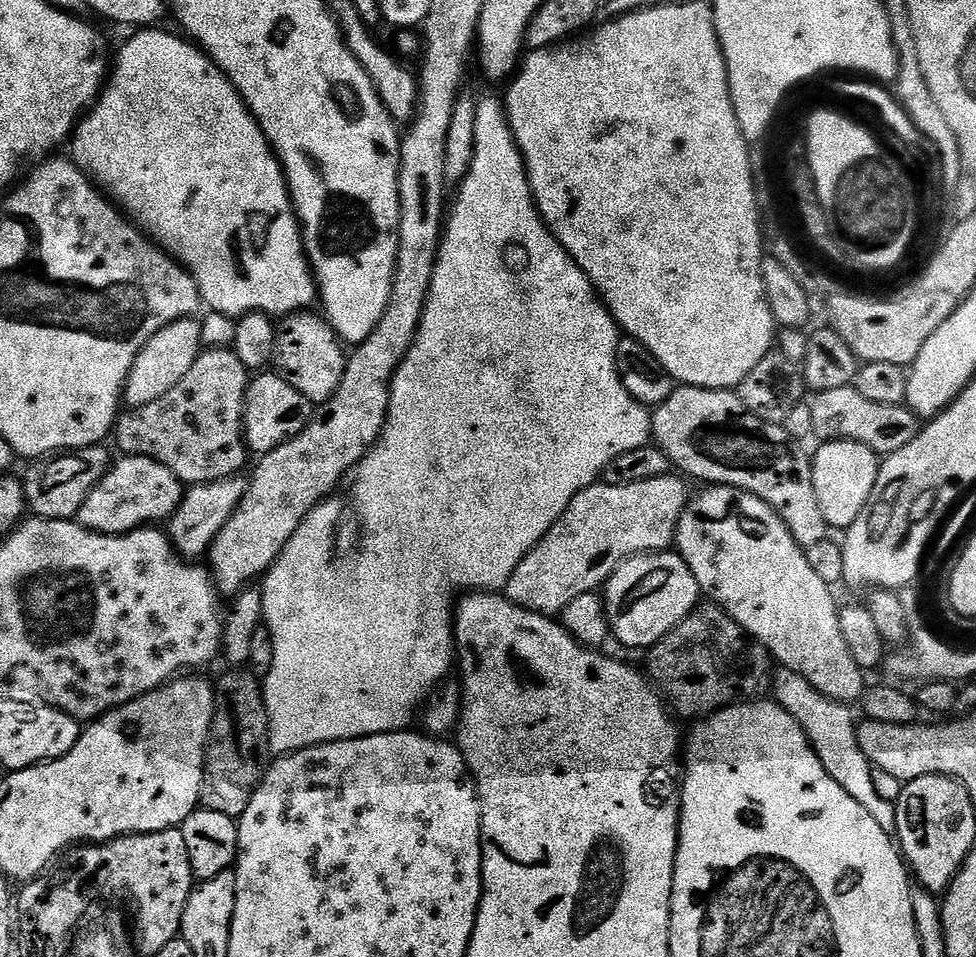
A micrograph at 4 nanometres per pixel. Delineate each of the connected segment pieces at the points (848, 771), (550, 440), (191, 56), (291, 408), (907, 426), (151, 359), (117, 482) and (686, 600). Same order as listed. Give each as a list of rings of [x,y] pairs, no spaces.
[[[777,667],[774,672],[774,700],[800,723],[818,762],[826,766],[826,774],[830,774],[830,778],[834,778],[834,782],[838,782],[858,806],[864,807],[882,830],[895,833],[896,805],[882,798],[874,787],[872,764],[866,754],[862,754],[862,746],[858,746],[858,720],[852,717],[853,709],[810,686],[802,674],[794,674],[794,670],[782,667]]]
[[[481,99],[477,106],[477,121],[475,123],[474,131],[474,158],[473,164],[469,168],[469,174],[465,177],[464,181],[460,183],[458,191],[455,193],[456,201],[451,201],[450,211],[446,216],[446,223],[442,233],[440,242],[440,249],[438,250],[438,258],[436,259],[436,269],[434,270],[434,278],[430,282],[430,290],[428,291],[428,301],[424,307],[424,313],[420,319],[420,325],[416,331],[416,340],[410,346],[410,350],[406,354],[406,358],[398,366],[398,370],[392,379],[392,389],[390,390],[390,406],[388,407],[388,417],[384,423],[384,429],[380,431],[380,436],[376,439],[376,445],[365,454],[363,460],[356,465],[354,469],[354,477],[356,481],[352,485],[347,485],[348,493],[345,494],[344,500],[339,500],[339,495],[333,494],[326,500],[321,500],[317,504],[315,510],[308,517],[303,520],[298,526],[298,530],[294,530],[294,538],[290,538],[290,542],[286,542],[286,546],[282,550],[282,554],[272,567],[264,573],[262,577],[262,591],[264,593],[264,624],[269,632],[272,634],[272,641],[274,642],[274,662],[270,666],[270,670],[263,677],[262,683],[264,686],[264,701],[268,707],[268,742],[272,745],[272,751],[276,754],[287,754],[289,752],[297,752],[303,748],[313,748],[319,744],[333,744],[339,740],[353,740],[354,738],[362,738],[363,736],[377,736],[378,734],[386,734],[387,732],[402,732],[409,727],[408,724],[412,720],[412,715],[417,715],[418,709],[427,701],[428,697],[445,683],[448,671],[453,671],[454,668],[454,609],[458,603],[458,595],[456,592],[468,594],[474,592],[496,592],[497,590],[507,589],[510,578],[514,574],[514,570],[518,570],[518,566],[522,562],[522,558],[526,558],[526,554],[530,554],[530,550],[534,550],[534,546],[538,546],[538,542],[542,542],[542,538],[550,531],[552,527],[558,522],[558,518],[562,518],[562,514],[570,506],[570,502],[582,490],[586,490],[591,484],[597,483],[603,477],[604,471],[610,462],[618,458],[619,455],[627,454],[630,450],[638,450],[640,447],[647,445],[653,439],[652,435],[652,417],[649,409],[644,405],[638,403],[635,398],[631,396],[626,390],[626,386],[622,386],[622,378],[616,369],[616,351],[618,350],[618,342],[622,339],[622,333],[616,323],[616,320],[608,313],[608,308],[605,306],[604,301],[601,300],[600,295],[597,294],[596,288],[590,282],[590,278],[582,270],[582,266],[578,266],[578,262],[574,262],[571,254],[562,247],[561,244],[552,236],[552,231],[544,224],[544,219],[540,217],[539,210],[536,209],[536,199],[532,196],[532,187],[528,181],[528,167],[524,164],[524,155],[520,152],[520,148],[516,145],[514,134],[508,125],[508,114],[504,110],[504,105],[499,99],[497,100],[484,100]]]
[[[136,30],[131,33],[132,36],[120,48],[120,53],[116,56],[116,65],[111,65],[110,75],[107,77],[106,83],[96,101],[96,103],[87,111],[87,114],[81,119],[80,123],[76,125],[74,135],[70,140],[70,159],[72,163],[79,166],[83,170],[85,176],[89,180],[95,182],[102,189],[105,196],[109,200],[115,202],[159,247],[163,248],[169,256],[178,264],[184,265],[188,269],[188,273],[194,278],[194,282],[200,291],[200,299],[213,312],[220,312],[222,315],[239,318],[246,315],[248,312],[264,312],[267,316],[273,318],[283,318],[291,316],[293,312],[302,312],[313,307],[318,300],[318,285],[316,277],[312,270],[312,264],[308,260],[308,252],[304,249],[304,241],[300,230],[300,221],[296,219],[296,212],[292,208],[292,196],[288,193],[288,181],[284,178],[284,169],[276,155],[272,150],[271,144],[268,143],[264,137],[263,130],[260,129],[260,123],[254,119],[252,113],[248,111],[244,100],[236,93],[236,88],[226,78],[226,74],[210,59],[206,52],[203,52],[193,41],[185,38],[183,35],[171,36],[168,32],[156,32],[160,30]]]
[[[272,370],[261,371],[251,377],[244,399],[244,442],[253,453],[269,452],[302,434],[313,415],[313,404],[298,394],[283,376]]]
[[[854,386],[822,390],[810,400],[810,414],[814,417],[814,433],[821,441],[853,440],[870,446],[876,455],[883,458],[902,450],[919,434],[922,427],[921,417],[916,416],[904,404],[881,406],[879,402],[870,402],[863,394],[858,394]]]
[[[199,319],[175,320],[170,322],[170,326],[158,330],[158,334],[154,334],[154,338],[150,338],[150,342],[142,346],[138,358],[134,358],[134,366],[124,384],[123,403],[133,409],[158,402],[162,394],[174,390],[174,386],[178,386],[178,382],[186,378],[190,366],[194,366],[204,347],[203,326]]]
[[[127,454],[119,458],[121,460],[109,467],[98,486],[90,490],[86,502],[82,502],[78,523],[92,532],[121,536],[171,520],[186,491],[180,479],[169,468],[162,466],[162,462],[154,462],[154,458]]]
[[[672,550],[631,556],[603,585],[608,627],[614,640],[628,648],[647,650],[670,634],[701,603],[702,593],[690,566]]]

